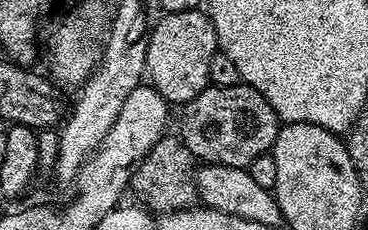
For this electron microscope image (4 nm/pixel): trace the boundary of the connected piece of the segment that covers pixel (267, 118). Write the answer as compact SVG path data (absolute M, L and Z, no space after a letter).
M245 82L224 87L208 85L193 101L186 103L182 111L183 143L192 156L203 163L247 169L256 157L274 147L281 126L273 105Z

